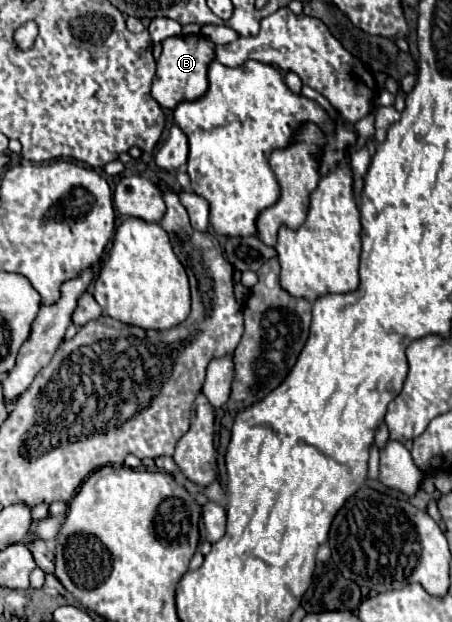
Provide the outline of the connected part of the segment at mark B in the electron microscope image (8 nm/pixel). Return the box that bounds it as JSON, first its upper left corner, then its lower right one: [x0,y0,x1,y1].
[151,35,213,109]

